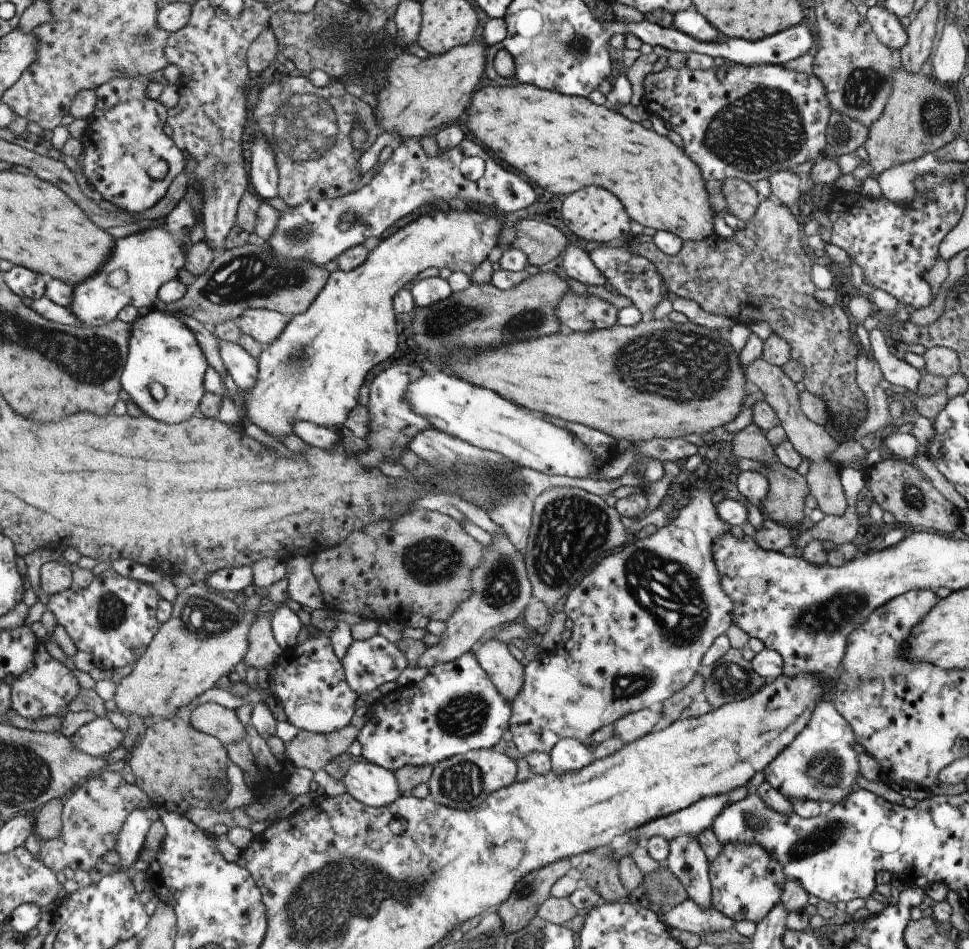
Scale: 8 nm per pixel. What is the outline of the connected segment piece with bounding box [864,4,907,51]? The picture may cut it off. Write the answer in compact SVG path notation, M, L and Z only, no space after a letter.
M876 4L869 7L864 17L883 46L897 51L906 43L905 29L897 17L883 6Z

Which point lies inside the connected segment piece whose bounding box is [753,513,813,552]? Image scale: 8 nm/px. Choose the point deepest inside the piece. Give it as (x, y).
(771, 536)

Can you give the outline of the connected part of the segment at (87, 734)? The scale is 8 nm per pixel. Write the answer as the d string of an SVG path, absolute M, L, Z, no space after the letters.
M107 716L99 717L93 722L89 722L89 724L80 728L79 732L76 732L70 739L73 741L75 748L78 748L81 752L86 752L88 755L94 757L107 757L109 752L117 750L119 746L123 746L127 750L124 746L125 737L125 731L117 728Z

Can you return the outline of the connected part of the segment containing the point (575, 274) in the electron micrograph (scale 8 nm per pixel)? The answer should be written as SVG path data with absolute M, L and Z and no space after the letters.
M567 246L560 256L560 270L573 280L587 286L601 286L606 282L602 272L591 262L588 252L577 246Z

